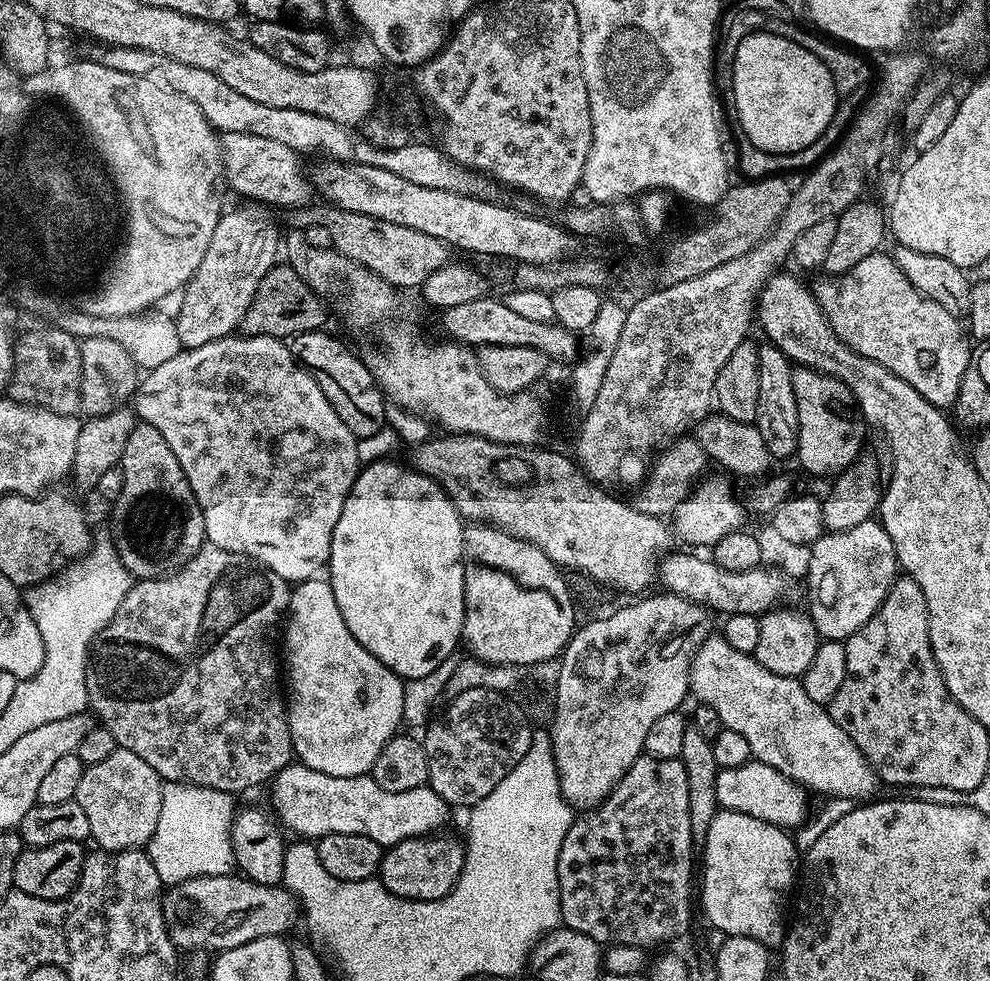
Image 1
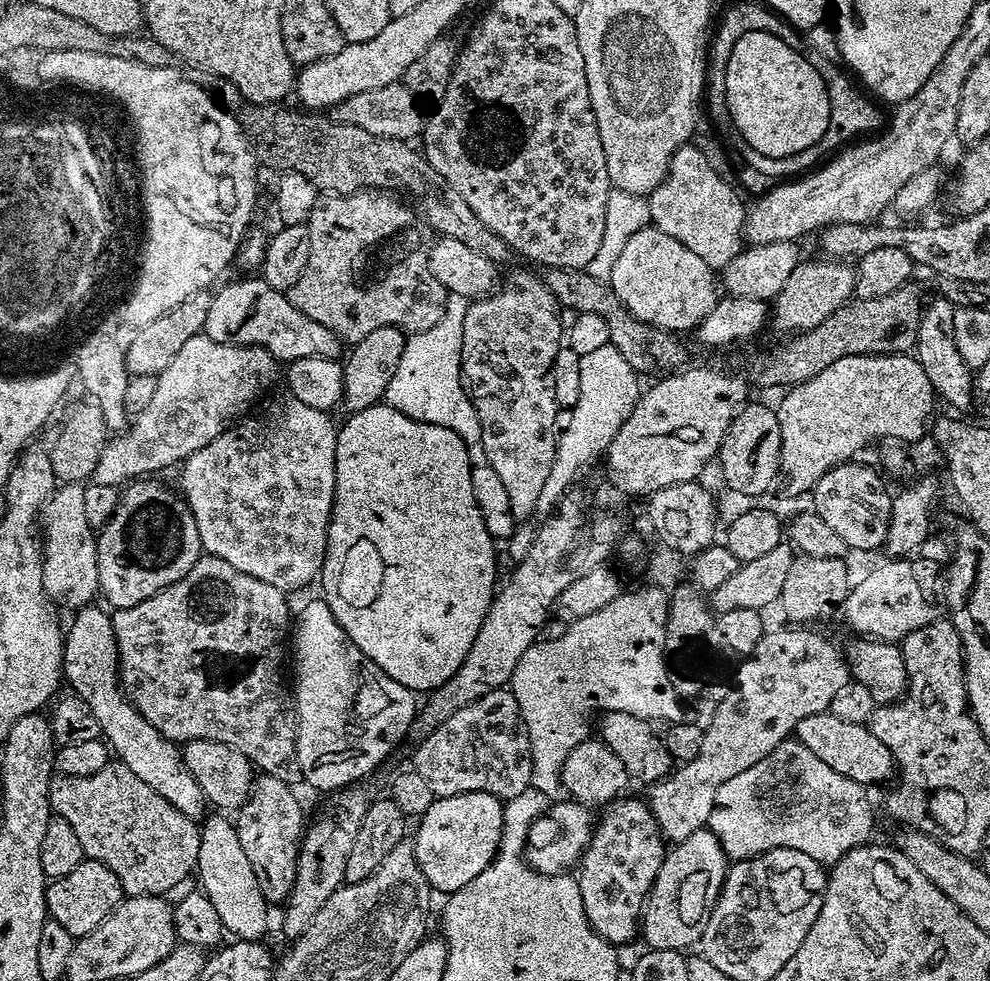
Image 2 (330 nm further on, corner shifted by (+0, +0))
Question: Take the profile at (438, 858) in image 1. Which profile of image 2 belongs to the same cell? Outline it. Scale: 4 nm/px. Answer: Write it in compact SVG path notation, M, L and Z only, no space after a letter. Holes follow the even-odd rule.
M485 792L442 796L419 817L417 824L414 847L418 866L433 890L451 894L474 882L492 864L504 832L504 804L500 797Z

